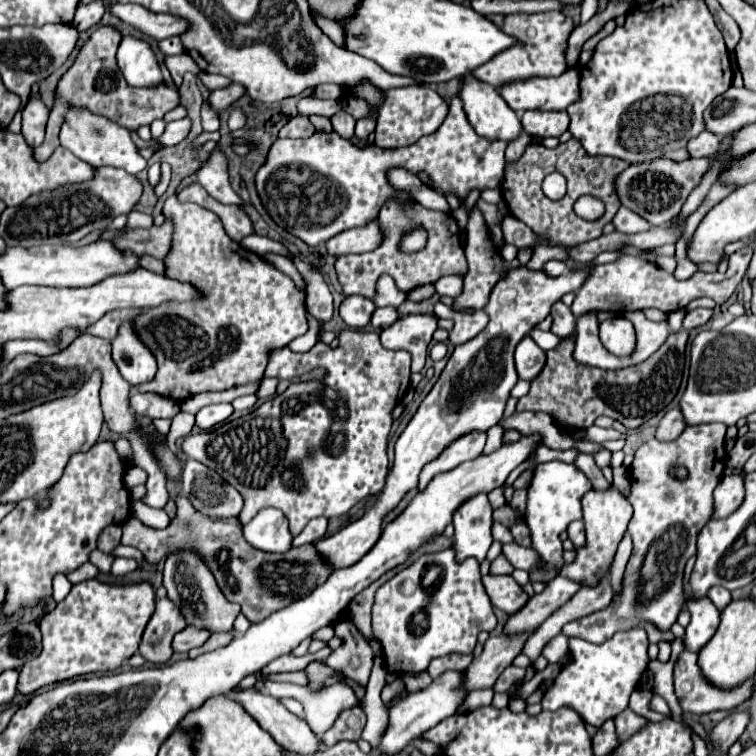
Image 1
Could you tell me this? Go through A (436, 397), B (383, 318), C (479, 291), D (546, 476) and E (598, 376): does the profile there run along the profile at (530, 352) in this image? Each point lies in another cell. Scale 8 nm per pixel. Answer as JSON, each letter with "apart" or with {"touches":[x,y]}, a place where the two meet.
{"A":{"touches":[514,356]},"B":"apart","C":"apart","D":"apart","E":{"touches":[543,366]}}

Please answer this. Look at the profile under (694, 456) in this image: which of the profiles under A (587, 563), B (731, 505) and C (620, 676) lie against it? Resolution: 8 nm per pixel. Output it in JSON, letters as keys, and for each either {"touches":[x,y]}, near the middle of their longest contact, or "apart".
{"A":{"touches":[632,511]},"B":{"touches":[713,496]},"C":{"touches":[607,639]}}

